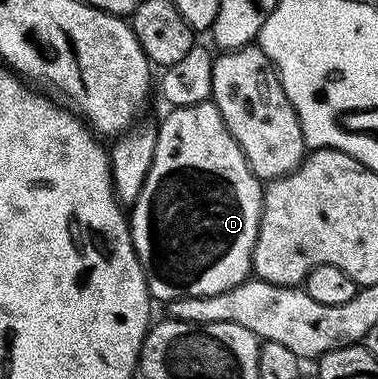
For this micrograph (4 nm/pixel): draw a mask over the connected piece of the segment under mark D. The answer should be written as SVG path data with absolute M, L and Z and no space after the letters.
M213 101L201 102L195 106L176 106L169 113L170 115L163 122L157 123L158 139L156 140L156 152L152 156L152 168L144 180L144 188L140 188L140 196L134 201L134 205L128 214L132 244L140 264L144 268L144 276L150 289L151 299L171 300L184 297L216 296L220 292L228 292L232 288L236 288L251 277L254 245L258 239L258 225L262 219L264 186L252 172L240 144L236 144L232 132L228 132L228 128Z

